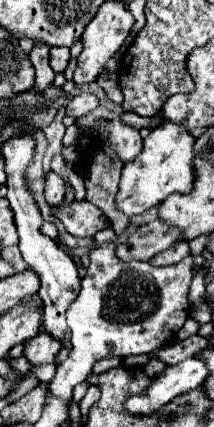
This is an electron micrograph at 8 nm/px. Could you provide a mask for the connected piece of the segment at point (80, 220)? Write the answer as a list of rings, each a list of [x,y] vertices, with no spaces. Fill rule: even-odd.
[[[89,202],[59,204],[51,206],[51,210],[71,236],[95,236],[95,232],[109,226],[107,220],[101,216],[99,208],[93,208],[93,204]]]

